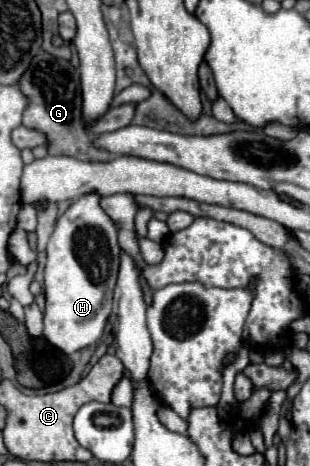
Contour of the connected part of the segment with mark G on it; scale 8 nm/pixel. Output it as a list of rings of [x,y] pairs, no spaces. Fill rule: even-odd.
[[[47,53],[33,57],[31,67],[19,81],[21,91],[29,97],[29,107],[23,113],[23,125],[47,135],[49,155],[69,155],[81,161],[111,161],[111,153],[93,143],[81,121],[81,87],[79,71],[67,59],[59,59]]]

